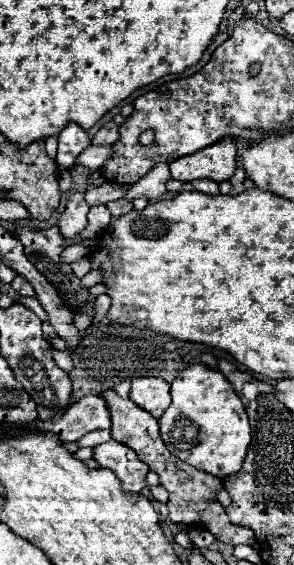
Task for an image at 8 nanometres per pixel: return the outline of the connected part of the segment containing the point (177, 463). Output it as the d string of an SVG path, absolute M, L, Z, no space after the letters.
M101 390L101 396L109 408L109 414L111 414L111 422L113 422L113 440L129 446L131 450L135 450L135 454L153 470L159 474L159 480L161 480L161 486L169 492L169 518L175 522L175 524L187 524L187 526L197 526L197 528L205 528L209 530L219 542L225 542L225 544L231 544L231 546L237 546L237 544L249 544L253 546L255 544L255 536L253 532L249 532L249 528L241 528L241 526L235 526L233 522L229 522L227 514L225 514L225 508L213 498L215 496L215 486L221 486L223 482L219 482L215 476L209 476L207 472L203 470L197 470L181 460L177 460L163 444L161 436L159 436L159 424L153 416L149 416L149 412L141 410L137 404L133 404L131 400L127 398L119 398L115 394L115 390Z

